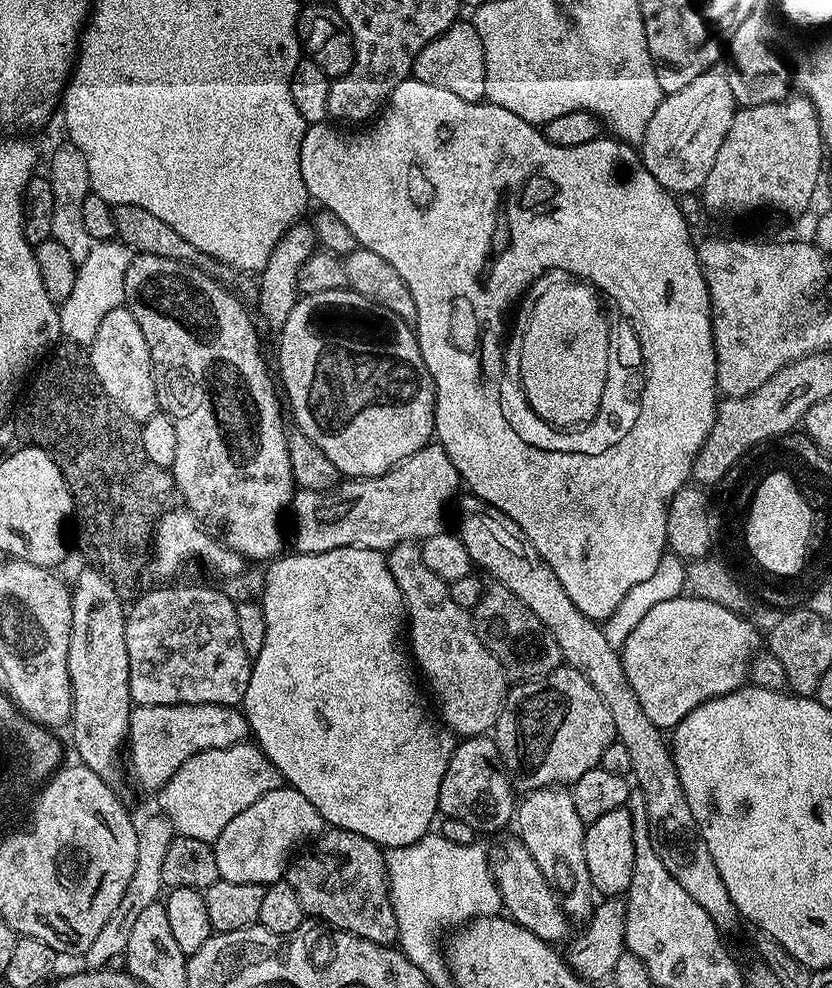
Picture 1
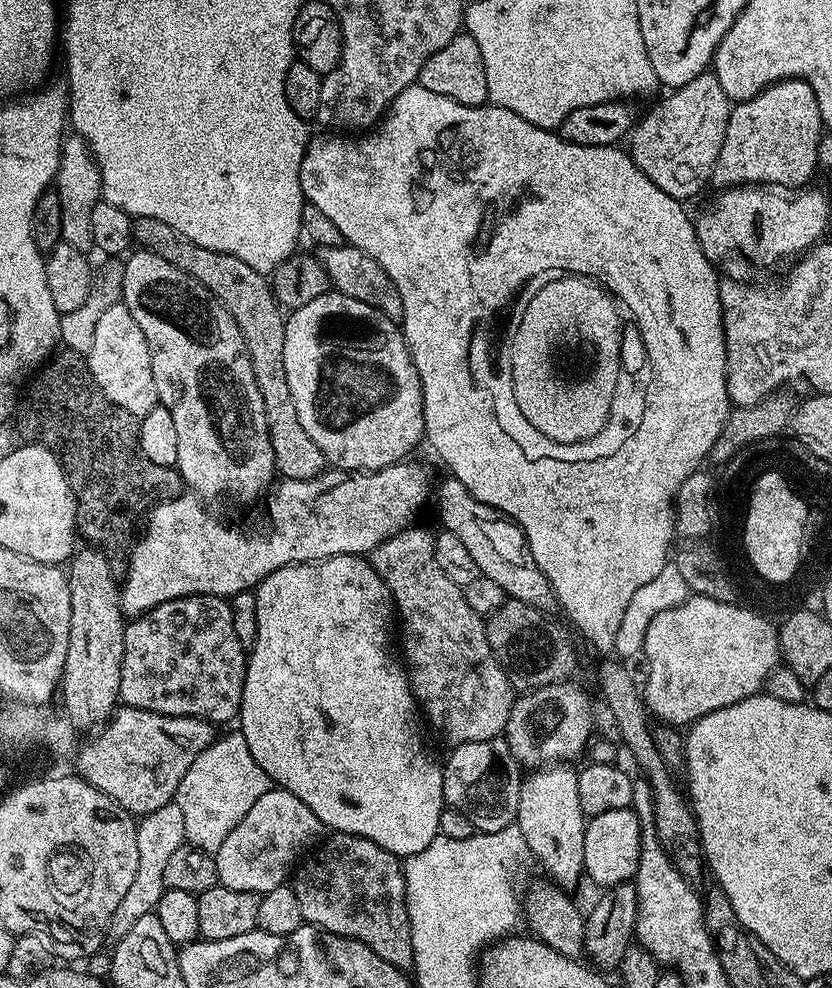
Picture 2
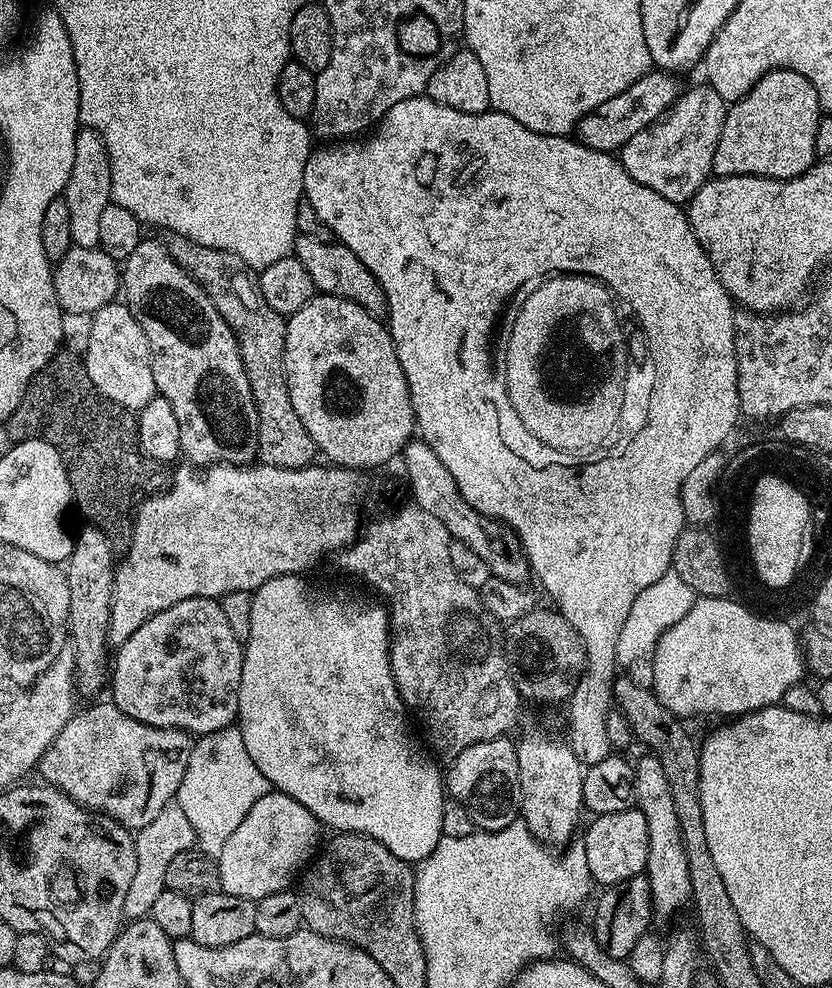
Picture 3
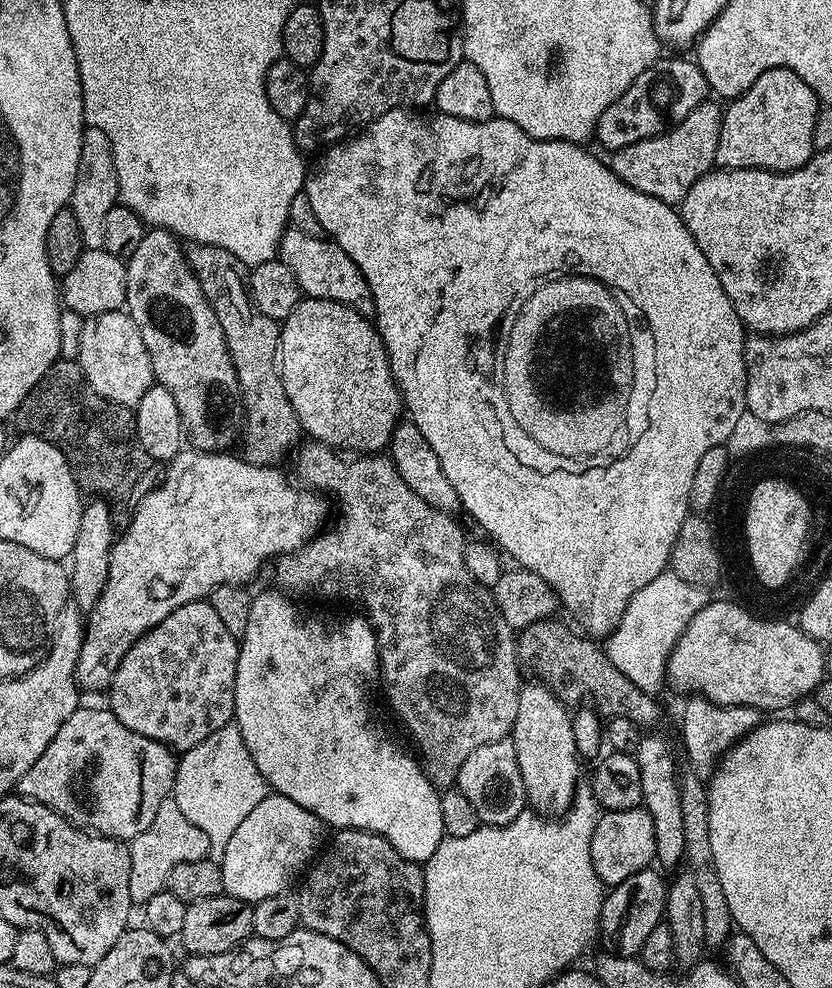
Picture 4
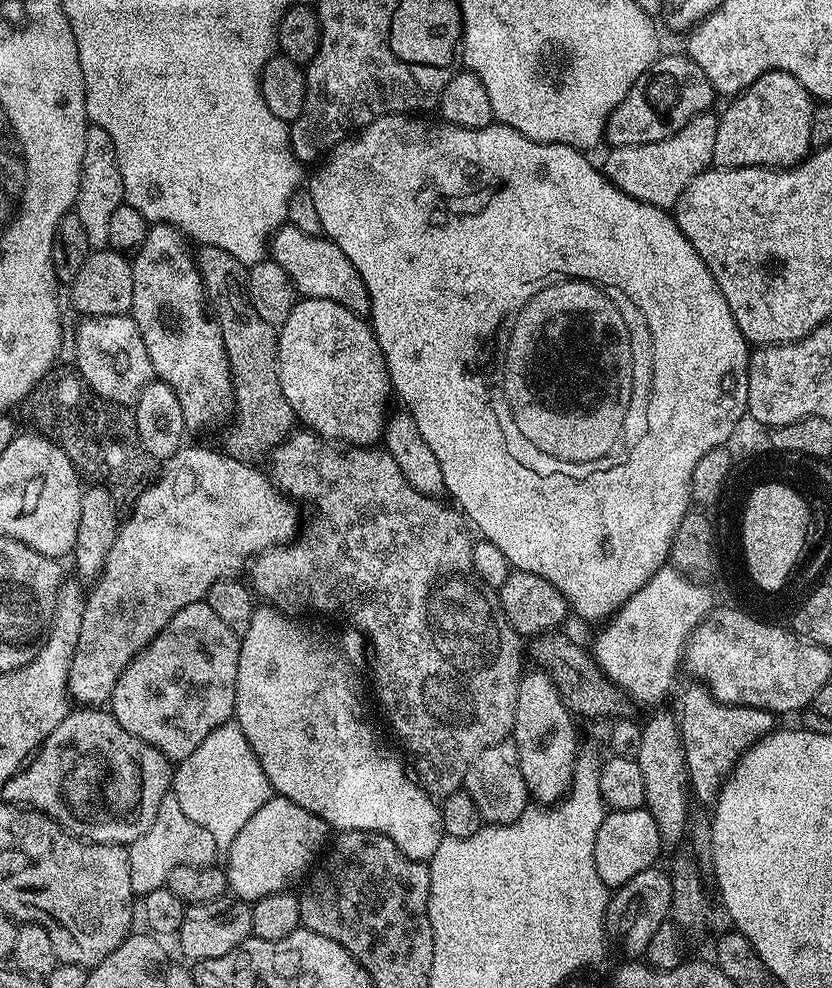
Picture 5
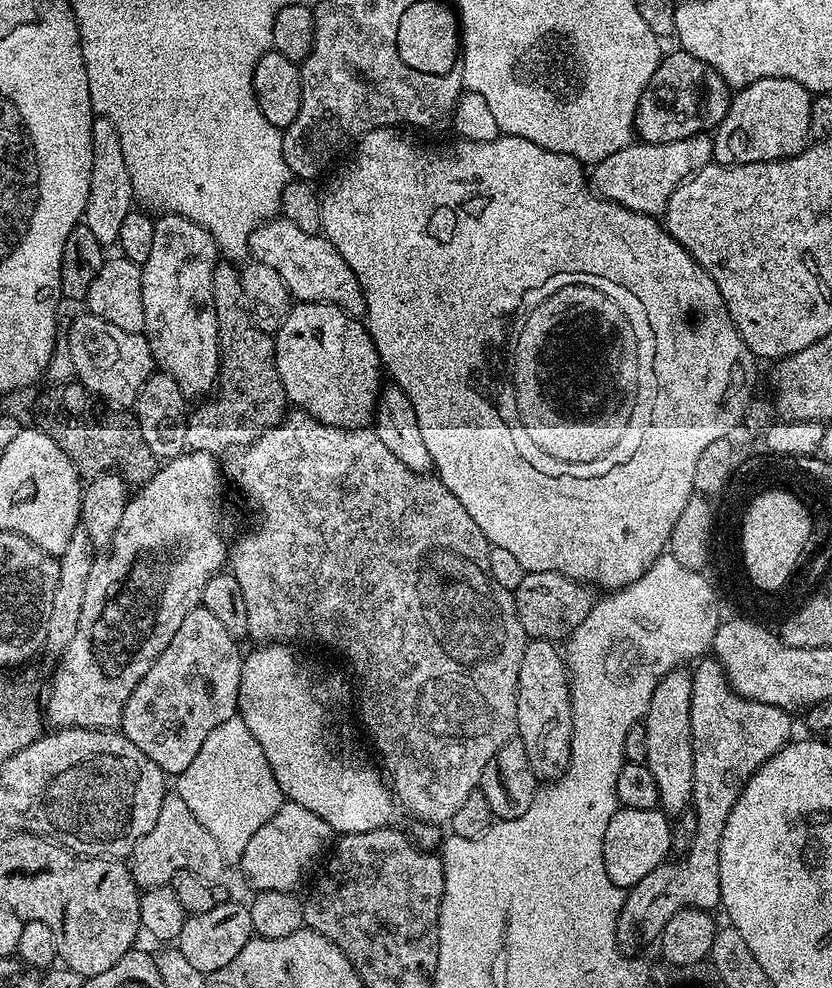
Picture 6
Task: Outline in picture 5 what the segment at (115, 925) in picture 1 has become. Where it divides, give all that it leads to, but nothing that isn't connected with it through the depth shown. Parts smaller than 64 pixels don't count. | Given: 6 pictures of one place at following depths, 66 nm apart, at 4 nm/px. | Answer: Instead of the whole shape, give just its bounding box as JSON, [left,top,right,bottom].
[127,794,218,897]

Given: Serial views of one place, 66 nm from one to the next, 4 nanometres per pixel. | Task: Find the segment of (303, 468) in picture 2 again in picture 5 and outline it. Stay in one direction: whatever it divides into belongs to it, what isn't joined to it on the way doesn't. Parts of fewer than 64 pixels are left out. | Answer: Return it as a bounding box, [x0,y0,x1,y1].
[194,244,294,462]

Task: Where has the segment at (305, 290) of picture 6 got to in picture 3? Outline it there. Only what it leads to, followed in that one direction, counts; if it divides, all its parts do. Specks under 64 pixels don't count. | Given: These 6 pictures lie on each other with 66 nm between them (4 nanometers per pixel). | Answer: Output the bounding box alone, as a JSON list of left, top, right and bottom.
[294,235,387,317]

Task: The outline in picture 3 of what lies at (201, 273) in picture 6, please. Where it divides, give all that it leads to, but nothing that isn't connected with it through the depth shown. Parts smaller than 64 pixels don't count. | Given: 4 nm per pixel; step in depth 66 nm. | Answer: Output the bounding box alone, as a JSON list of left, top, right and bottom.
[122,238,258,466]

